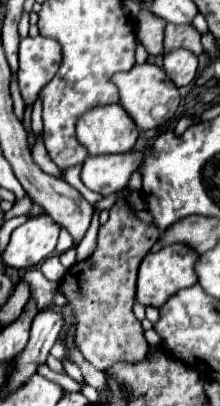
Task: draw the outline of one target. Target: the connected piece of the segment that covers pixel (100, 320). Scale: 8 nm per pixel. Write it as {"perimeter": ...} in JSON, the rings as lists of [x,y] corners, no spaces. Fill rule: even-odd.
{"perimeter":[[[119,200],[109,210],[109,220],[99,228],[99,240],[89,260],[77,262],[67,270],[59,284],[59,292],[67,298],[63,308],[49,306],[49,310],[63,314],[63,332],[59,332],[61,344],[67,348],[67,334],[75,328],[75,346],[83,358],[97,370],[111,370],[115,362],[139,364],[147,356],[149,344],[145,340],[141,322],[133,314],[137,268],[145,254],[159,238],[159,228],[141,222],[127,200]],[[89,288],[93,292],[81,292]]]}

